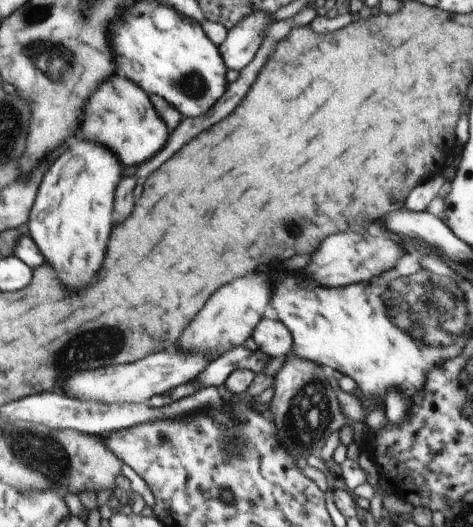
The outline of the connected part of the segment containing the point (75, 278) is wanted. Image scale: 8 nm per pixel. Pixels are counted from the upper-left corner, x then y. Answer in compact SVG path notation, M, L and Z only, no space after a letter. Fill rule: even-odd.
M78 140L72 146L67 146L64 152L54 160L54 164L46 170L40 182L27 223L29 236L38 246L46 263L55 269L59 280L70 288L88 284L104 262L106 244L114 224L112 222L114 192L120 178L122 178L120 160L107 147L92 140Z

